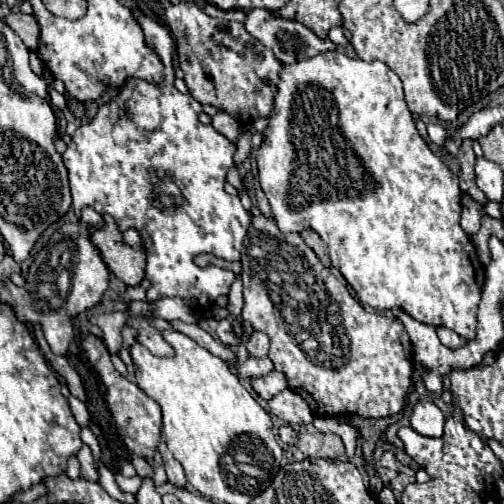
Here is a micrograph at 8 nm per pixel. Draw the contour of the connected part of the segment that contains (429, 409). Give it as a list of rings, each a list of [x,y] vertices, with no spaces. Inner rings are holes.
[[[420,400],[410,416],[410,426],[418,434],[432,438],[440,438],[444,434],[444,422],[446,422],[444,412],[434,402],[428,400]]]

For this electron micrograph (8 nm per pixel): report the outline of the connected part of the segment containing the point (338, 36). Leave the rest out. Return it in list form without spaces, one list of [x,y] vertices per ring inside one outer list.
[[[336,26],[336,28],[332,28],[332,30],[328,32],[328,38],[330,38],[334,44],[344,46],[344,44],[350,42],[350,32],[348,32],[344,26]]]

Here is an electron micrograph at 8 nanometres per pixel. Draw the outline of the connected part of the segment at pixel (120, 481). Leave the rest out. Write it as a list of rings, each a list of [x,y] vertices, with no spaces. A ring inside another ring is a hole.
[[[114,470],[114,478],[116,478],[118,488],[120,488],[122,492],[130,492],[130,494],[136,494],[138,488],[140,488],[140,484],[142,484],[142,478],[138,478],[138,476],[134,476],[134,478],[124,478],[124,476],[122,476],[120,472],[116,472],[116,470]]]

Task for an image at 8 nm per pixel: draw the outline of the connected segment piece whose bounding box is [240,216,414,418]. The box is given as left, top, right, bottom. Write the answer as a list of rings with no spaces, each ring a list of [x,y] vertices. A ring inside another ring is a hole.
[[[256,216],[244,238],[242,248],[242,280],[244,280],[244,310],[242,316],[254,330],[270,336],[270,352],[274,370],[286,376],[288,388],[300,394],[312,414],[342,416],[356,414],[362,418],[386,418],[402,410],[412,382],[412,342],[402,322],[382,312],[368,312],[344,286],[344,300],[334,302],[324,280],[320,258],[308,248],[300,234],[282,234],[274,218]]]

